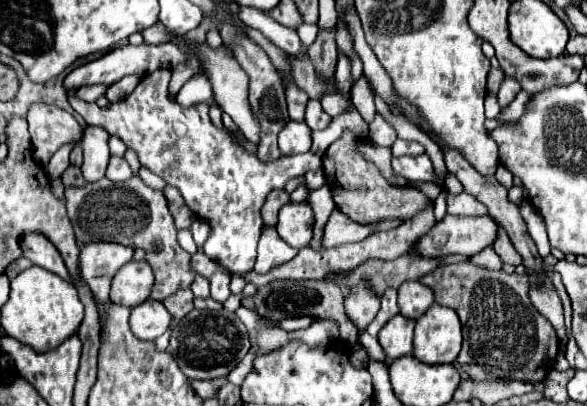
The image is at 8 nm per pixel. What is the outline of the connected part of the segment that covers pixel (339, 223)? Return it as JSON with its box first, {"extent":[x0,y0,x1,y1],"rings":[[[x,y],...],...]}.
{"extent":[322,208,403,248],"rings":[[[338,208],[332,210],[326,226],[324,226],[324,236],[322,236],[322,246],[324,248],[332,248],[338,244],[346,244],[346,242],[358,242],[364,240],[368,234],[372,232],[387,231],[397,228],[403,221],[382,220],[380,224],[372,224],[372,226],[362,226],[354,220],[350,220],[348,216],[344,216]]]}

